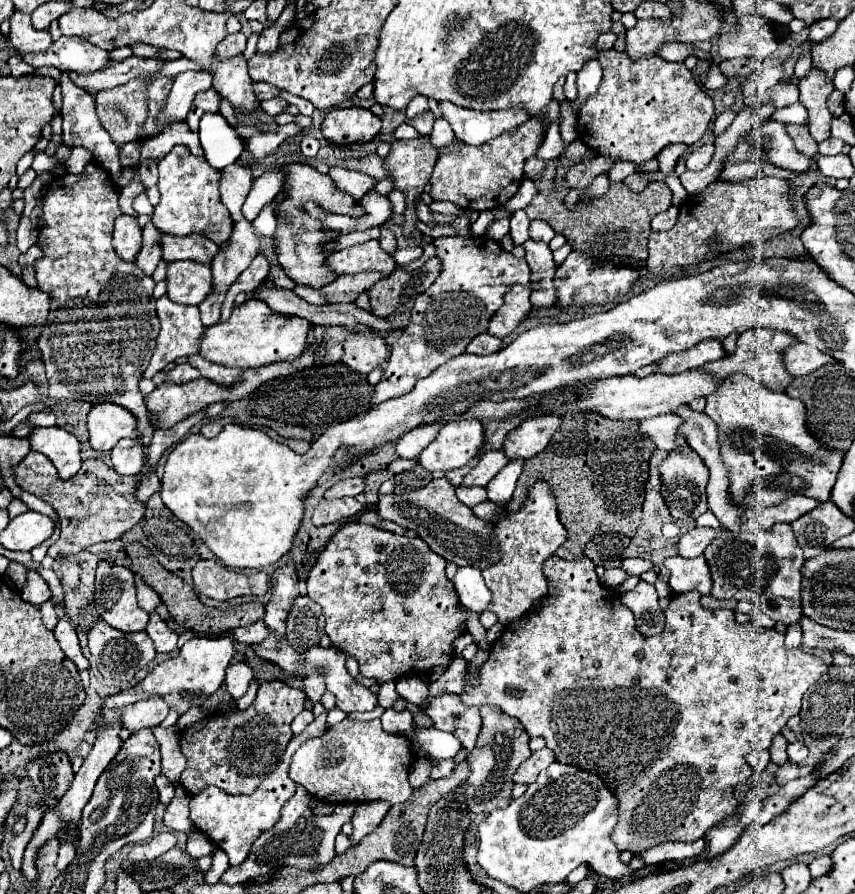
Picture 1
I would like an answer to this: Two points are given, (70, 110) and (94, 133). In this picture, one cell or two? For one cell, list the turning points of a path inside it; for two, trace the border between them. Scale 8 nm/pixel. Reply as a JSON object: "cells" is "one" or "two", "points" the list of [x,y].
{"cells":"one","points":[[94,128]]}

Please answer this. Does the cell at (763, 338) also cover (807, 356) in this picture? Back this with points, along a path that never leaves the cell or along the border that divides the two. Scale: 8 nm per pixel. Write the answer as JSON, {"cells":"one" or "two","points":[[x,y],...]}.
{"cells":"two","points":[[796,378],[794,375],[788,374],[787,368],[784,366],[784,352],[789,347],[791,347],[792,344],[798,343],[799,341]]}

